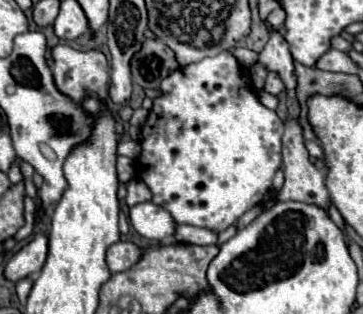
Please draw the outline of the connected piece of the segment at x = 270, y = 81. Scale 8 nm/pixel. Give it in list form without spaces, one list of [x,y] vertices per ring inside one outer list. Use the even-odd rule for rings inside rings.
[[[269,72],[269,76],[267,76],[267,82],[265,82],[265,90],[269,92],[269,94],[275,94],[275,96],[279,96],[281,92],[283,92],[283,84],[281,84],[281,78],[275,74],[275,72]]]

